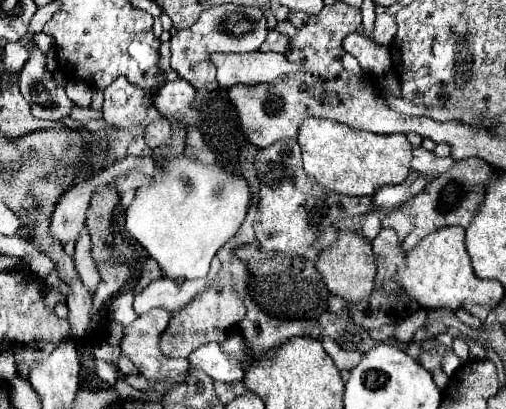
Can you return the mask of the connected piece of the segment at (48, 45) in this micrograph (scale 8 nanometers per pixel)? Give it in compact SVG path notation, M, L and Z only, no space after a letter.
M39 32L34 35L34 43L37 47L39 47L39 49L41 49L41 51L45 53L48 50L54 51L55 49L55 40L44 32Z

